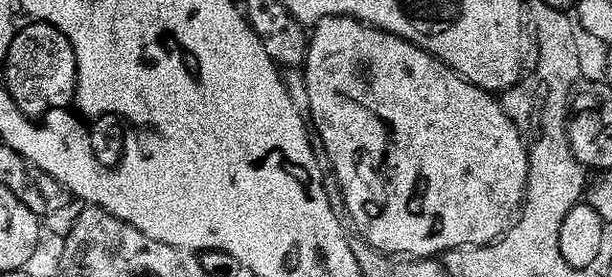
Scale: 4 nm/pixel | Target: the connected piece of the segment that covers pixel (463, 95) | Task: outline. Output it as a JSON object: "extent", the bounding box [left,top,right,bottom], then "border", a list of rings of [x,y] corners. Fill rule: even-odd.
{"extent":[302,18,528,258],"border":[[[323,18],[316,23],[308,40],[302,73],[308,89],[307,113],[310,115],[311,129],[318,142],[320,137],[320,142],[324,145],[323,157],[326,162],[328,157],[328,162],[332,165],[331,173],[344,198],[343,209],[348,210],[347,221],[350,226],[352,221],[353,228],[364,237],[363,241],[367,245],[387,254],[431,258],[459,246],[487,246],[508,229],[524,200],[524,185],[528,179],[528,147],[524,135],[512,123],[510,116],[506,116],[499,101],[489,91],[481,90],[473,82],[466,81],[458,71],[451,70],[445,62],[435,58],[433,54],[427,54],[421,46],[414,45],[408,39],[399,38],[397,34],[387,34],[384,30],[350,18]]]}

